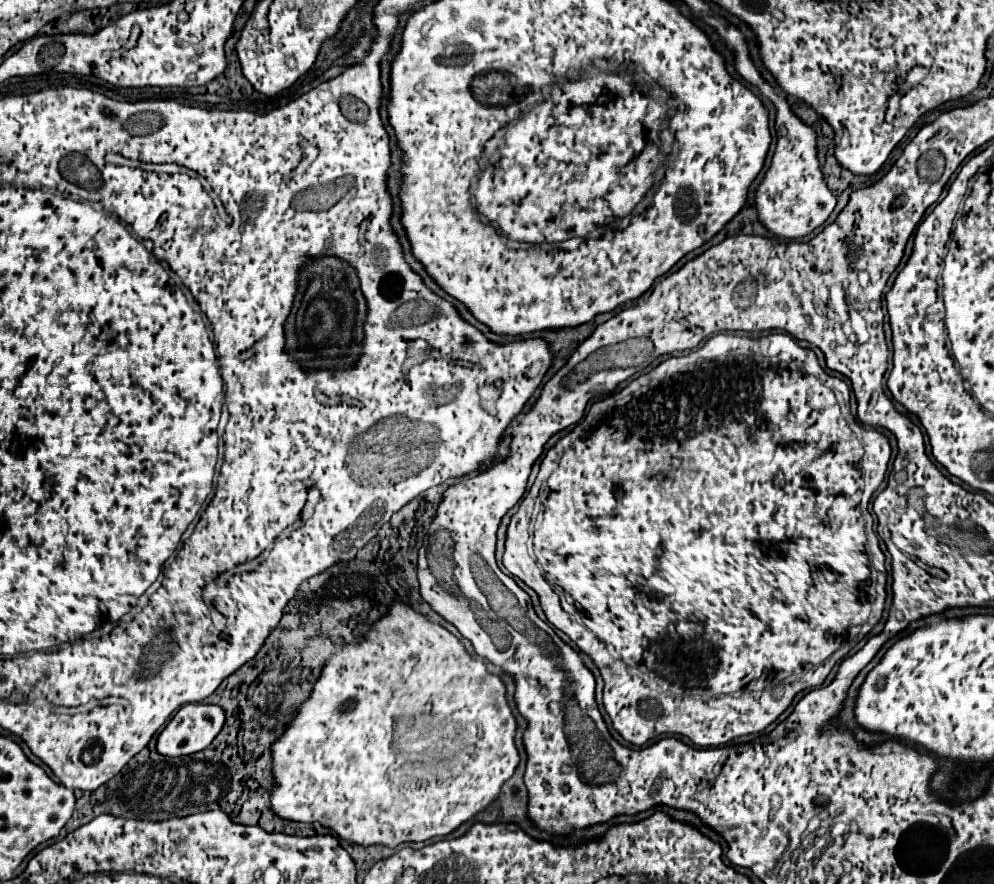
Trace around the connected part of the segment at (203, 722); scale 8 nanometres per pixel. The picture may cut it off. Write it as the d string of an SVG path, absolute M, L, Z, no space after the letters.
M184 705L158 735L156 749L168 757L198 753L212 743L212 739L224 727L224 721L226 713L218 705Z

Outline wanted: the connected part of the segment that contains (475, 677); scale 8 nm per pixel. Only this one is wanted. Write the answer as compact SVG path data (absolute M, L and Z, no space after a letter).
M396 603L386 617L374 623L366 639L362 639L356 645L346 645L324 665L320 679L314 685L312 695L298 707L298 713L288 723L286 733L274 741L272 773L276 779L276 789L272 793L270 807L282 819L304 821L304 823L320 821L322 825L332 827L338 837L352 841L352 843L360 843L360 845L380 843L380 845L394 849L400 843L428 841L430 837L442 837L454 831L460 823L472 819L478 811L486 809L498 797L502 783L512 777L520 761L518 749L514 745L514 731L516 731L516 719L506 703L506 687L502 679L496 673L490 673L484 661L470 657L466 649L462 647L462 643L452 633L448 633L444 627L414 613L408 605Z

